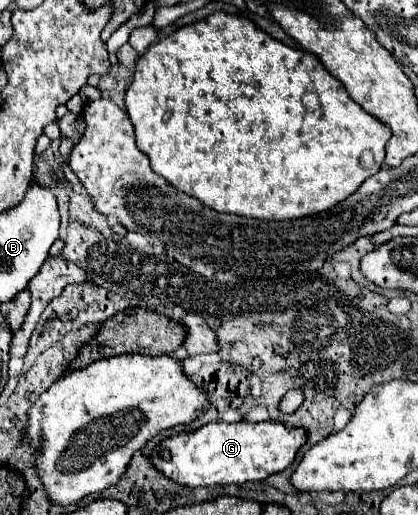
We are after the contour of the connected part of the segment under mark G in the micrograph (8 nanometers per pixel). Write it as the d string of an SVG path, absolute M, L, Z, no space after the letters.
M207 423L195 431L185 431L175 437L163 439L155 455L169 455L169 459L155 461L155 467L173 483L185 487L215 487L215 485L241 485L247 481L263 481L271 473L283 471L293 463L299 447L305 443L303 429L287 431L285 425L265 423Z

